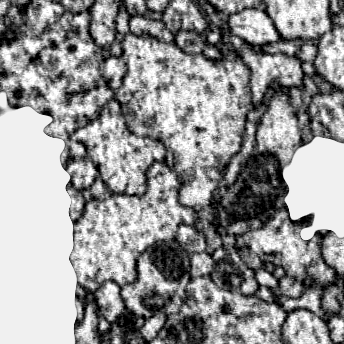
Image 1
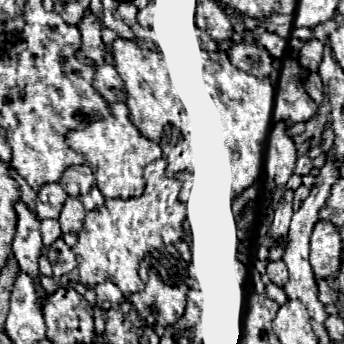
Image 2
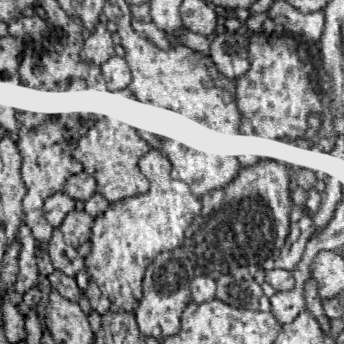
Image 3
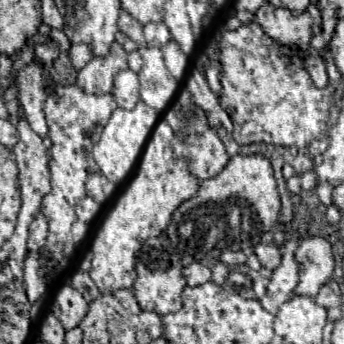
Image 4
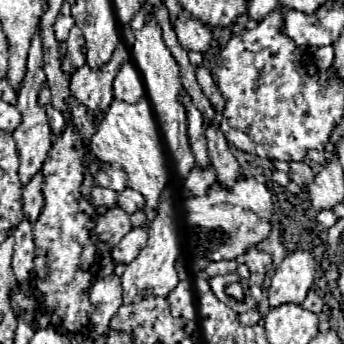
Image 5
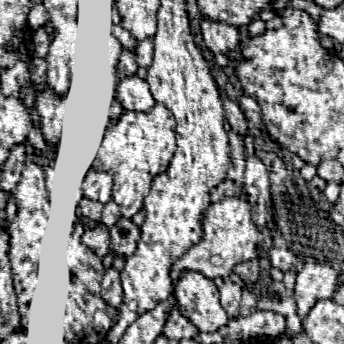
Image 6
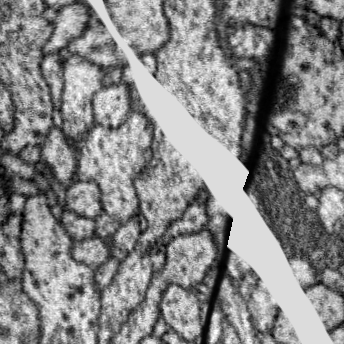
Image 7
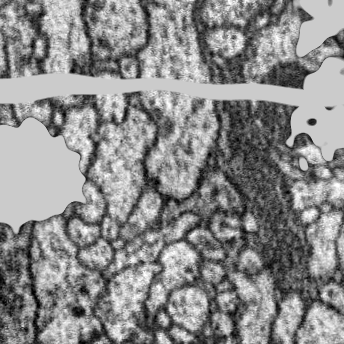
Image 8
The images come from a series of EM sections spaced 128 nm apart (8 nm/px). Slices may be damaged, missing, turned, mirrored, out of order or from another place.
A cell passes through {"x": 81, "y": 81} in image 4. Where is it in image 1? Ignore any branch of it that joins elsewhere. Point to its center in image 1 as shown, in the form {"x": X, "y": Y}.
{"x": 102, "y": 16}

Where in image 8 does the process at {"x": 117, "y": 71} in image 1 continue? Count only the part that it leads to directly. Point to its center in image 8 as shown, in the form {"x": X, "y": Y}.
{"x": 112, "y": 102}

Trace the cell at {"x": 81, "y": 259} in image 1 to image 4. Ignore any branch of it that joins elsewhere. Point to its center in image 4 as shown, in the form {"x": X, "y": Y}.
{"x": 125, "y": 214}

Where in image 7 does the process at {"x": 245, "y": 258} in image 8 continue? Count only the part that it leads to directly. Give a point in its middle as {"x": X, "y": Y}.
{"x": 236, "y": 263}

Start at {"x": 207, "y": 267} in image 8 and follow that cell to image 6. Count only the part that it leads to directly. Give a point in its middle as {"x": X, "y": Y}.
{"x": 250, "y": 272}

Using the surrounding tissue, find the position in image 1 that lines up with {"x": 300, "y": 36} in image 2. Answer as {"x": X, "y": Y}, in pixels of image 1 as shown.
{"x": 296, "y": 41}

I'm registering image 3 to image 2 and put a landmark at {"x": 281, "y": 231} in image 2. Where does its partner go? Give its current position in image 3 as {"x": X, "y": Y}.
{"x": 288, "y": 250}

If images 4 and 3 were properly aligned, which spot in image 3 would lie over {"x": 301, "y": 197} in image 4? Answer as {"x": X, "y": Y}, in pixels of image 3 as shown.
{"x": 309, "y": 219}

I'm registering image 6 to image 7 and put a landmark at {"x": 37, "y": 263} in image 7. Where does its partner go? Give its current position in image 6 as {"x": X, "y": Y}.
{"x": 28, "y": 247}

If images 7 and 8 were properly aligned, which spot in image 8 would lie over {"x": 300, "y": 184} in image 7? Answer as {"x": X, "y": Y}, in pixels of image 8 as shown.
{"x": 305, "y": 196}

